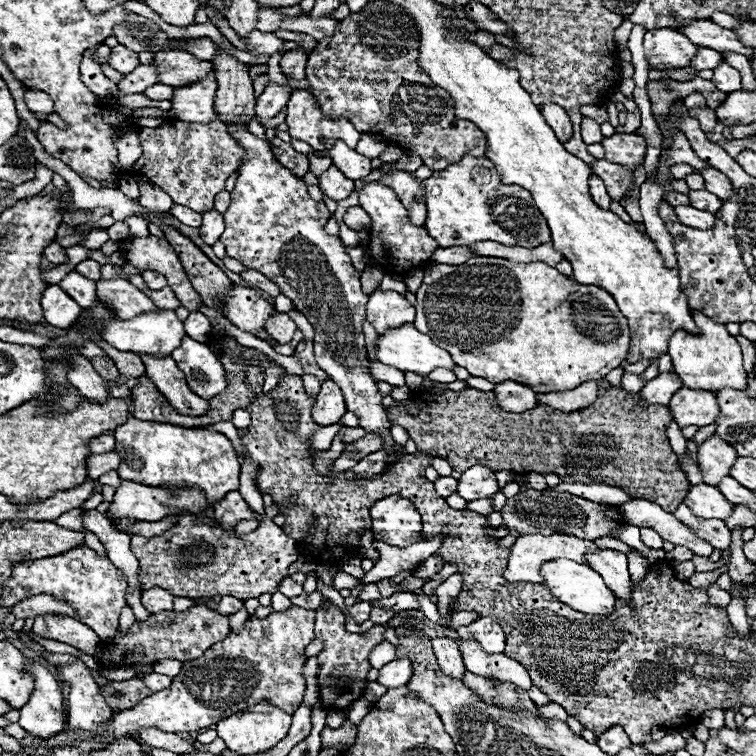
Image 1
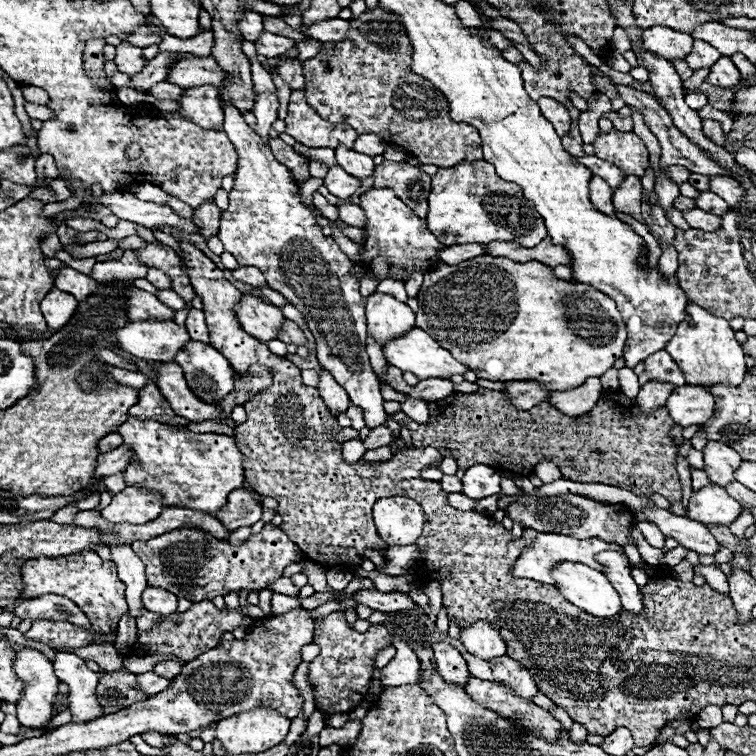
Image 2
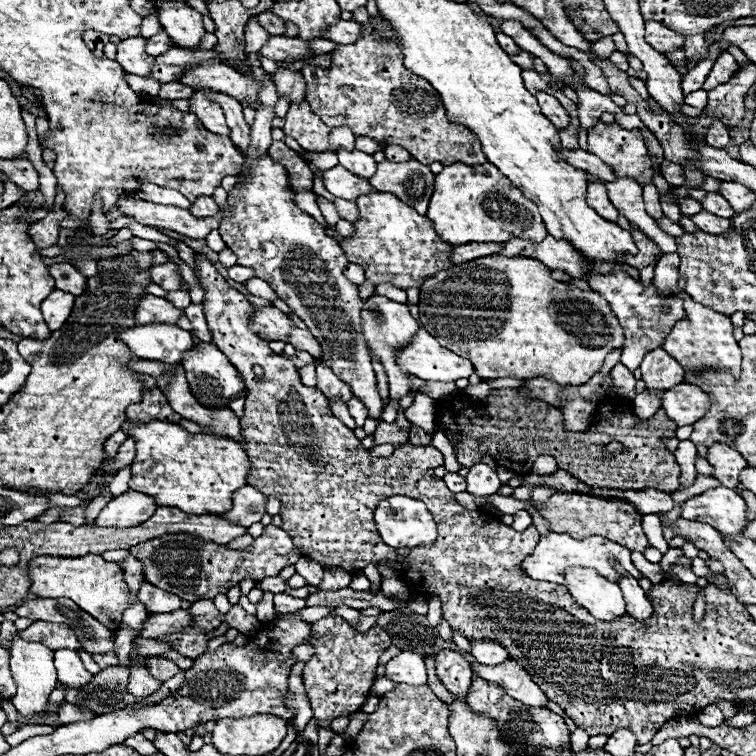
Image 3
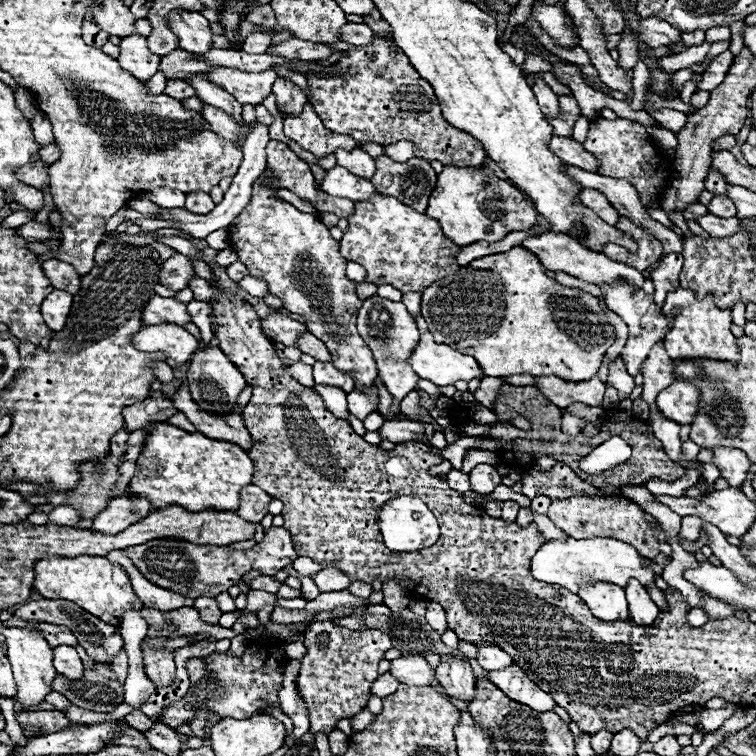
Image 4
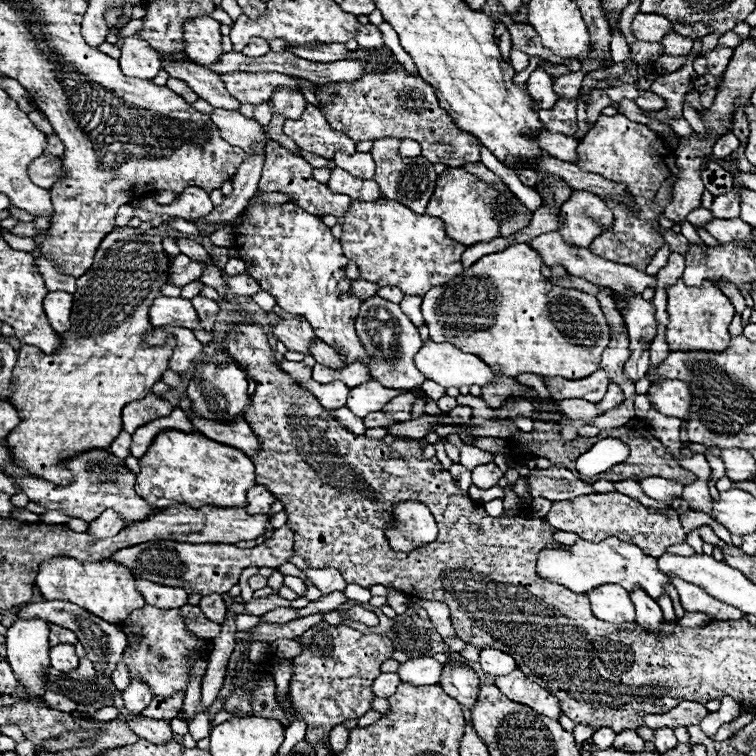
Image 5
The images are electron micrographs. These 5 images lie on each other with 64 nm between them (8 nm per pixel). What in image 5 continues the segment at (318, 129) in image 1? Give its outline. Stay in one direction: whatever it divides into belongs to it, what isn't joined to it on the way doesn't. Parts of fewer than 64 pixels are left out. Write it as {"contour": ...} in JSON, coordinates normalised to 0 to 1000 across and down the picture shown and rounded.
{"contour":[[[407,138],[397,159],[378,159],[376,177],[384,180],[394,196],[415,201],[426,209],[439,209],[444,198],[458,204],[471,201],[471,188],[447,172],[439,172],[423,146]]]}

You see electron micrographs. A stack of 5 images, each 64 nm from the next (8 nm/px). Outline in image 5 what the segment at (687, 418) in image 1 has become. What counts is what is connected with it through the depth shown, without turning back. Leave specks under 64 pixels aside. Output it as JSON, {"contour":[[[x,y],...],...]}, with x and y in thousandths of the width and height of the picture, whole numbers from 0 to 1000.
{"contour":[[[878,503],[860,513],[862,537],[889,553],[910,556],[915,537],[915,516],[902,503]]]}

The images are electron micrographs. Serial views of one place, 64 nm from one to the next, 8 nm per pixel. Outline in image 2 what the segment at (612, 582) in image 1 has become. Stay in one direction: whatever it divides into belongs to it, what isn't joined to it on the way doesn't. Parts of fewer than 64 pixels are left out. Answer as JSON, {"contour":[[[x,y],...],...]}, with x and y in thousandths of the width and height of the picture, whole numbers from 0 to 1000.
{"contour":[[[802,728],[788,733],[791,746],[796,749],[796,759],[807,767],[807,772],[815,778],[815,783],[820,786],[823,802],[825,807],[833,810],[847,810],[849,807],[849,794],[847,794],[847,778],[841,775],[841,770],[833,762],[833,749],[831,749],[831,738],[820,730],[812,728]]]}

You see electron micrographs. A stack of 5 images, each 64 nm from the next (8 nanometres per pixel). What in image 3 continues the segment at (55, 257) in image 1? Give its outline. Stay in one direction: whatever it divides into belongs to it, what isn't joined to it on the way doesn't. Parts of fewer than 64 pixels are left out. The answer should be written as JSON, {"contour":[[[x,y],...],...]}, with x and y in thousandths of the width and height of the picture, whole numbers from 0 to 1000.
{"contour":[[[71,278],[66,280],[61,288],[45,294],[40,299],[40,312],[45,317],[45,323],[50,328],[66,328],[66,325],[74,325],[77,320],[77,302],[79,302],[79,294],[90,286],[87,278]]]}

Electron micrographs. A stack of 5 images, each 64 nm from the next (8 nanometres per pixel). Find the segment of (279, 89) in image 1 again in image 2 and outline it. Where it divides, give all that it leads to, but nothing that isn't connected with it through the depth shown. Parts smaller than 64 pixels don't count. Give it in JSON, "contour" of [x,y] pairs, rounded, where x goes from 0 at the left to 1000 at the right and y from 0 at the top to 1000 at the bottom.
{"contour":[[[349,122],[339,130],[339,138],[336,138],[336,153],[341,159],[339,164],[339,175],[354,185],[354,172],[360,169],[362,159],[365,159],[365,151],[368,151],[368,140],[370,140],[370,132],[368,132],[368,122]]]}

